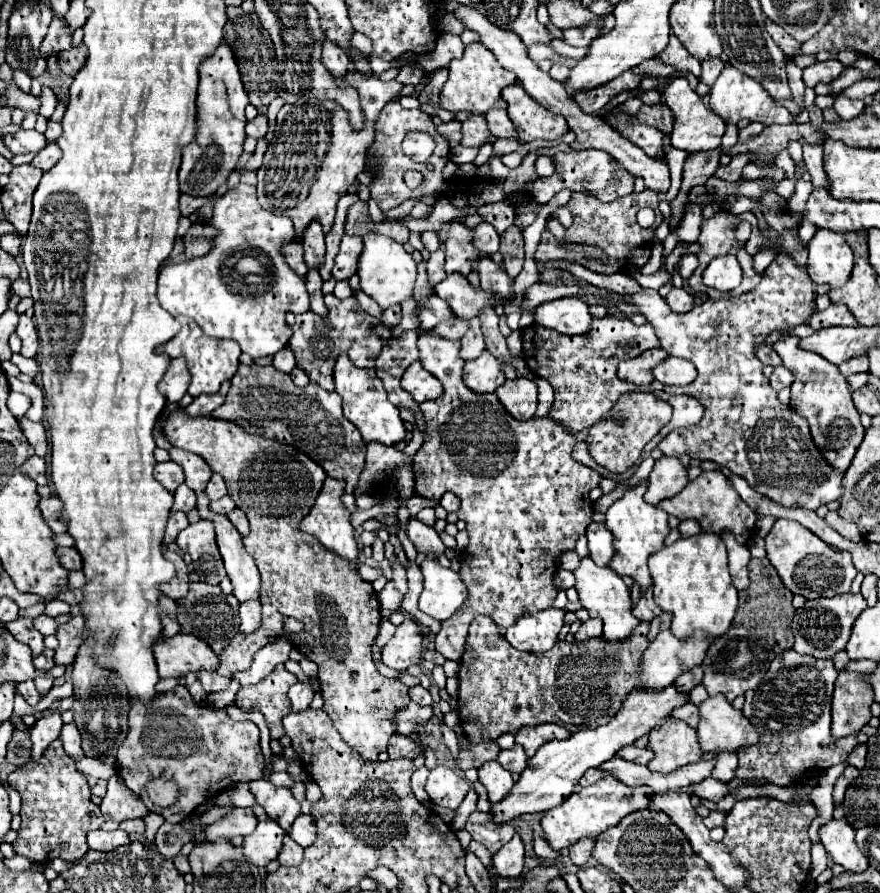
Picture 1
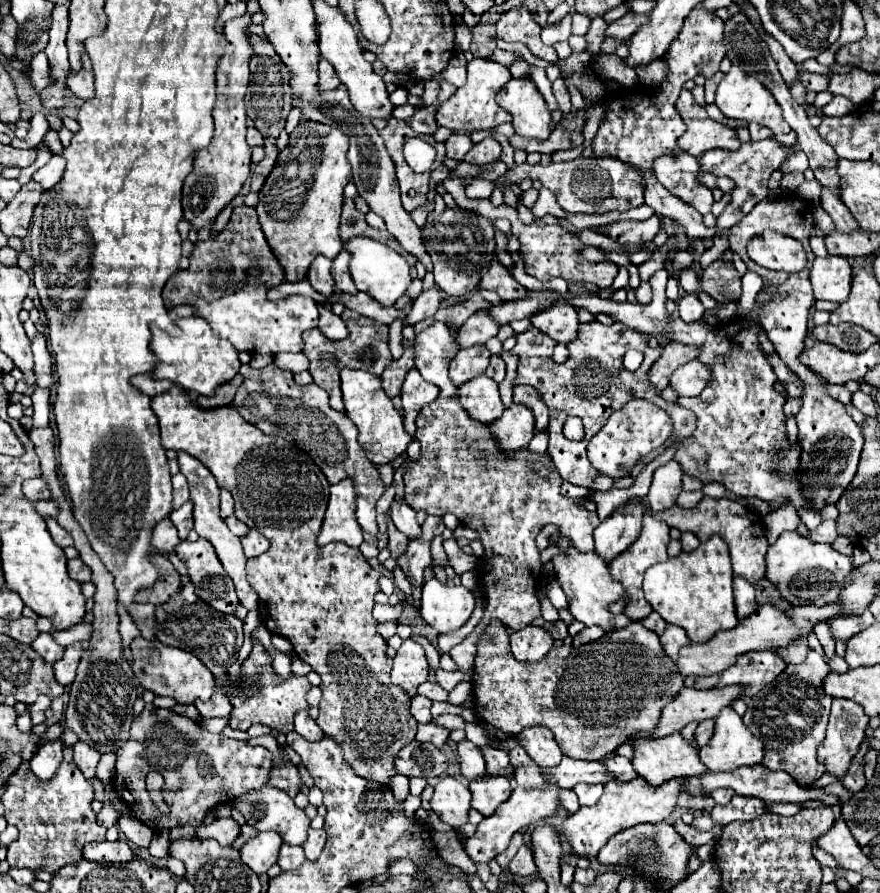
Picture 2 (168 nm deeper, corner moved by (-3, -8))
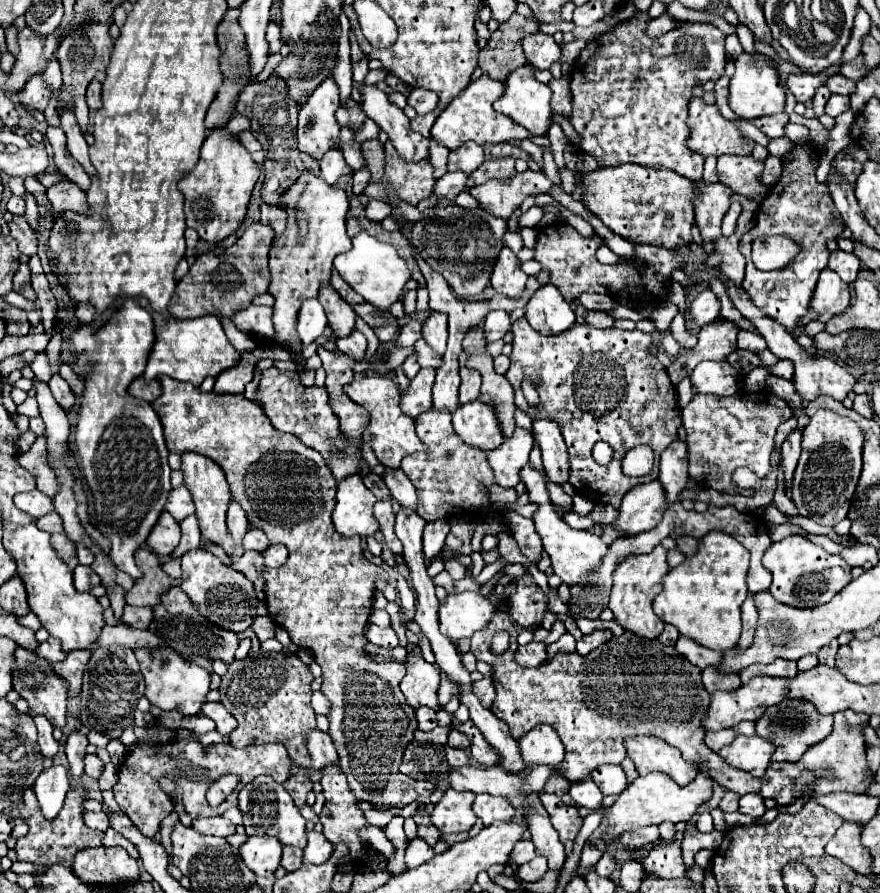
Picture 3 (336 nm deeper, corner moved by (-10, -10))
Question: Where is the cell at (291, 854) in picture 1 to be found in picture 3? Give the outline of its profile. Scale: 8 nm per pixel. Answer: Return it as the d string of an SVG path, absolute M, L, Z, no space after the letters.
M284 847L282 849L282 867L286 871L296 871L300 865L302 865L302 849Z

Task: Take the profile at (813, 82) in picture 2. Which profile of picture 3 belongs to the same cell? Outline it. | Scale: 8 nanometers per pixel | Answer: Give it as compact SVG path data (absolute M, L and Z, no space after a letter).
M834 75L826 81L826 87L832 91L832 93L838 93L838 95L852 95L854 89L856 89L856 83L848 81L846 77L842 75Z

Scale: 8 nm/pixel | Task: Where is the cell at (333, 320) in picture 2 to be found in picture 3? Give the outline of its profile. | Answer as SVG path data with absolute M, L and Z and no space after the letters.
M354 331L352 337L346 337L346 339L336 339L336 347L340 353L352 357L354 361L362 361L364 355L366 355L366 337L360 333L360 331Z

